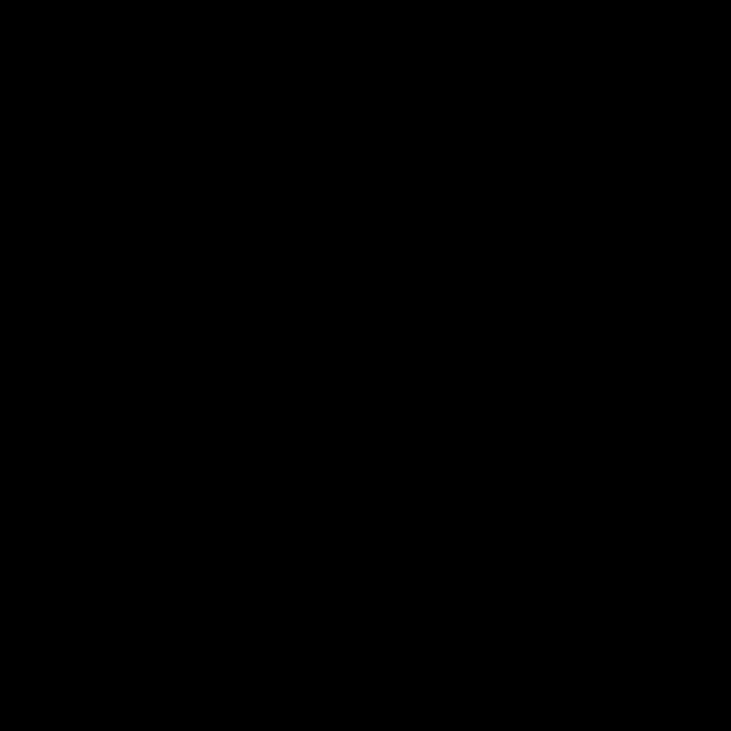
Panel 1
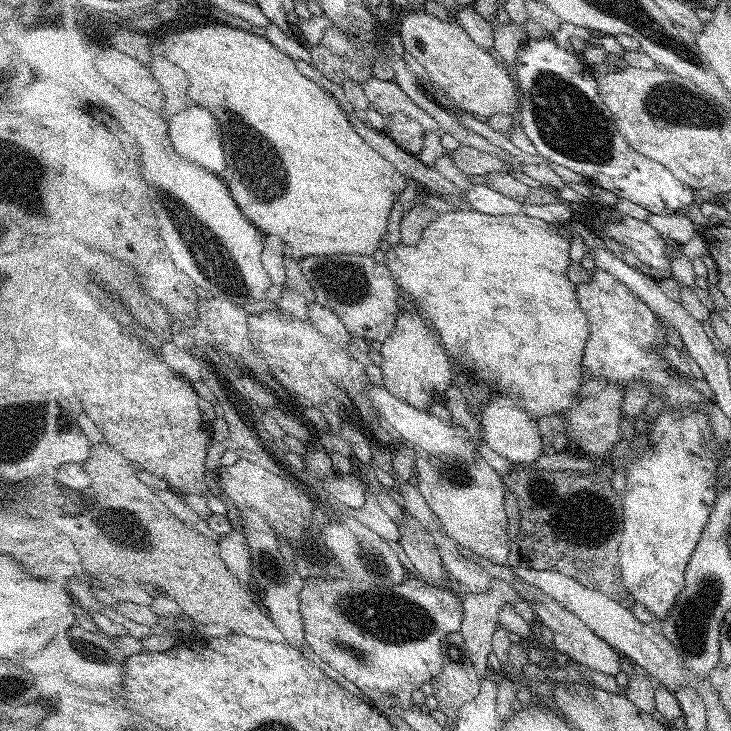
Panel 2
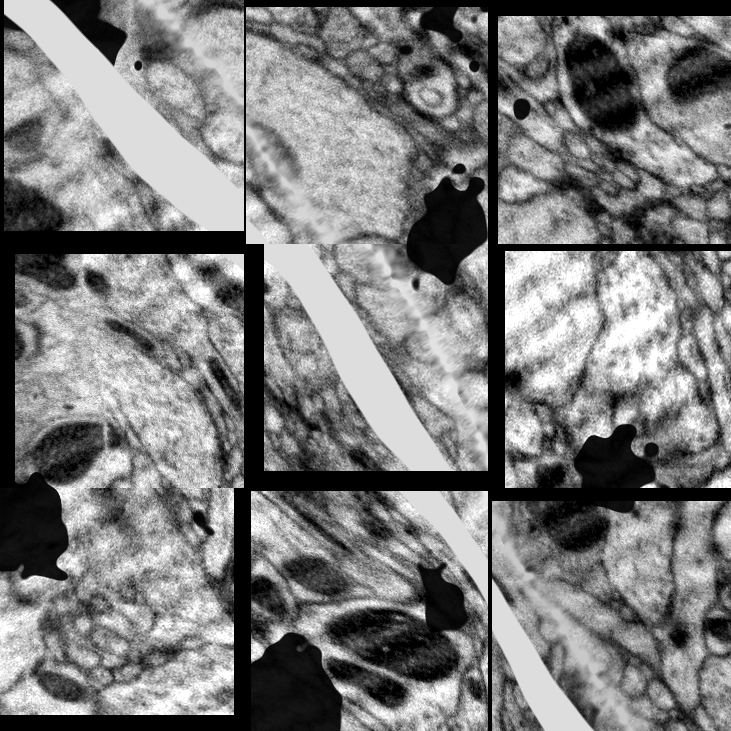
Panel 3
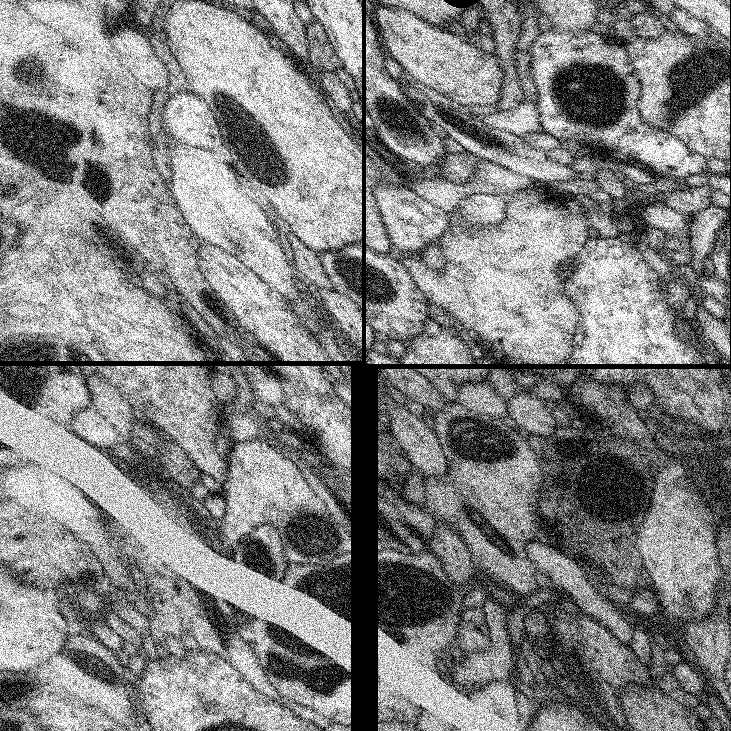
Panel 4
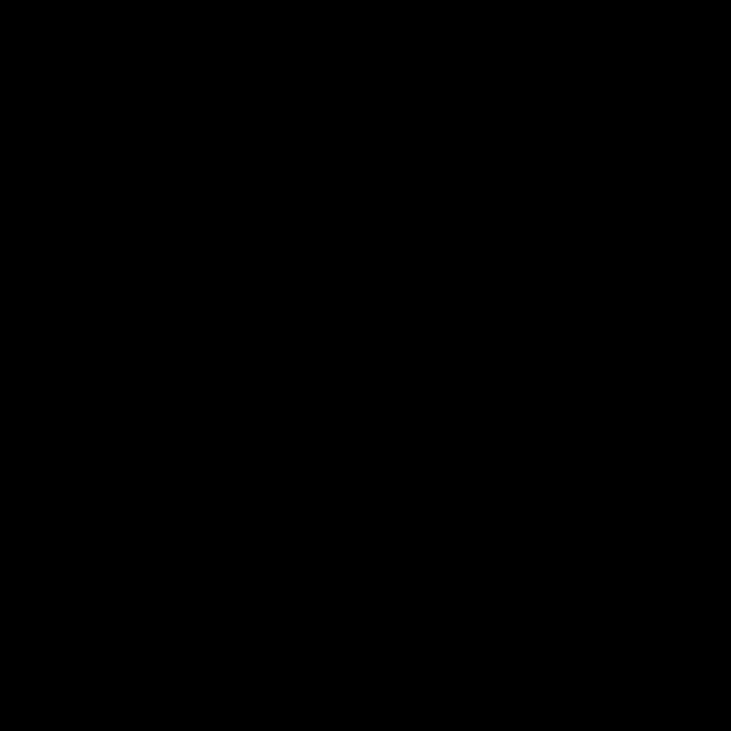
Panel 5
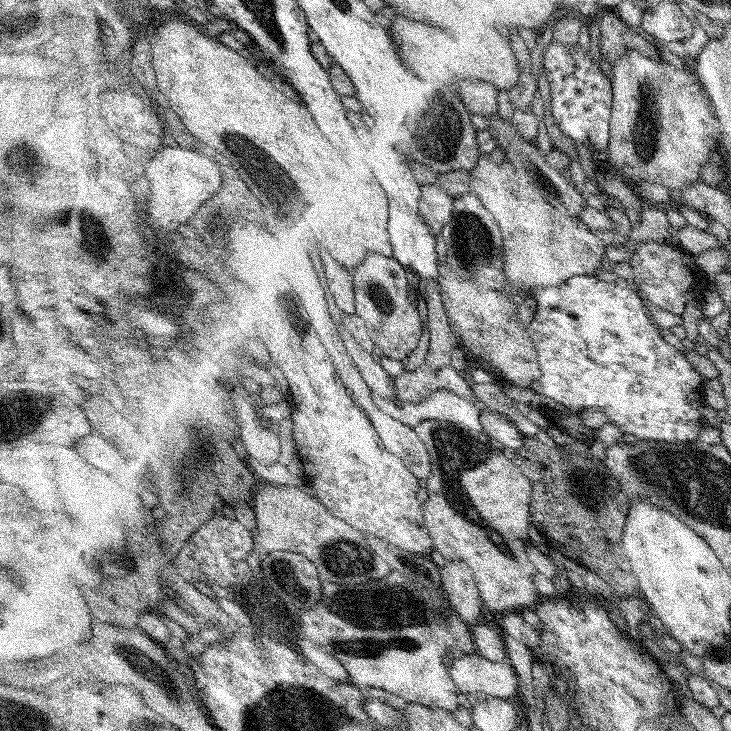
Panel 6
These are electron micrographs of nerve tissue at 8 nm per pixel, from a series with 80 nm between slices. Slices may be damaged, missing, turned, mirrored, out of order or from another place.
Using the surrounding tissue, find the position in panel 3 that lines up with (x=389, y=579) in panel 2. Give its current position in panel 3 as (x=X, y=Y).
(x=406, y=604)

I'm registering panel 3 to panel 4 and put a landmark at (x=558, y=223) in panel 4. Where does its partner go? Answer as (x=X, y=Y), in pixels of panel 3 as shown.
(x=581, y=216)

